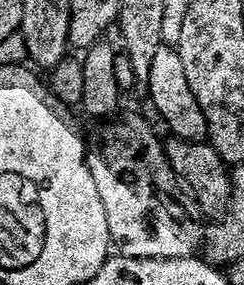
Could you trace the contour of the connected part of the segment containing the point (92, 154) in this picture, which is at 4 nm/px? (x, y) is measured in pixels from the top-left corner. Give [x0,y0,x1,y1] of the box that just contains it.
[86,118,208,260]

